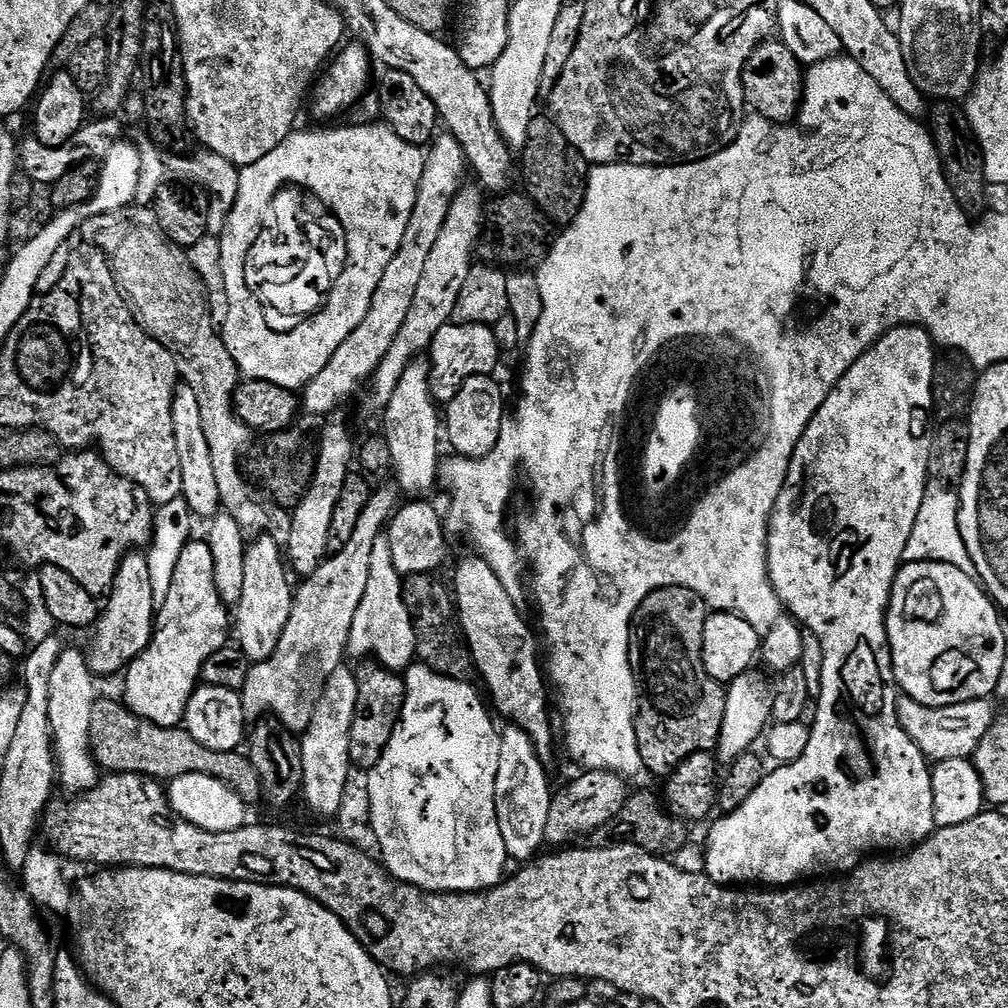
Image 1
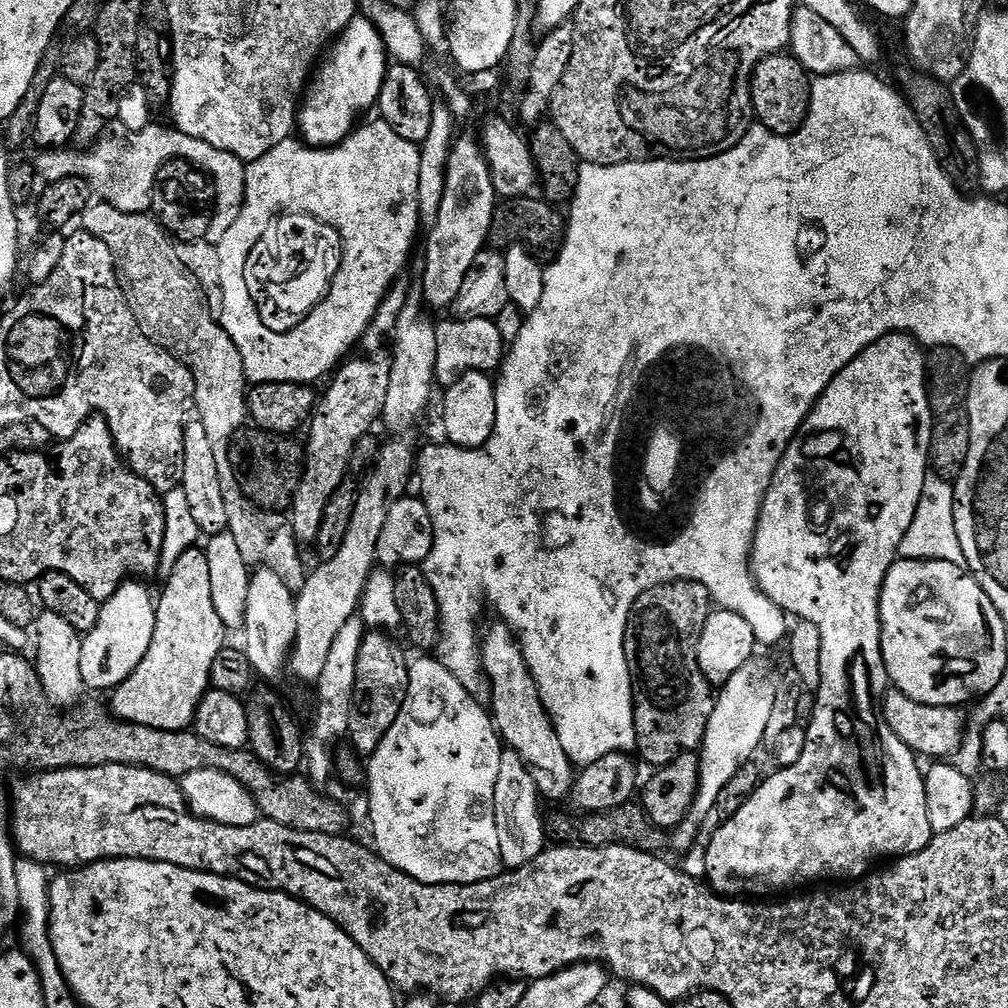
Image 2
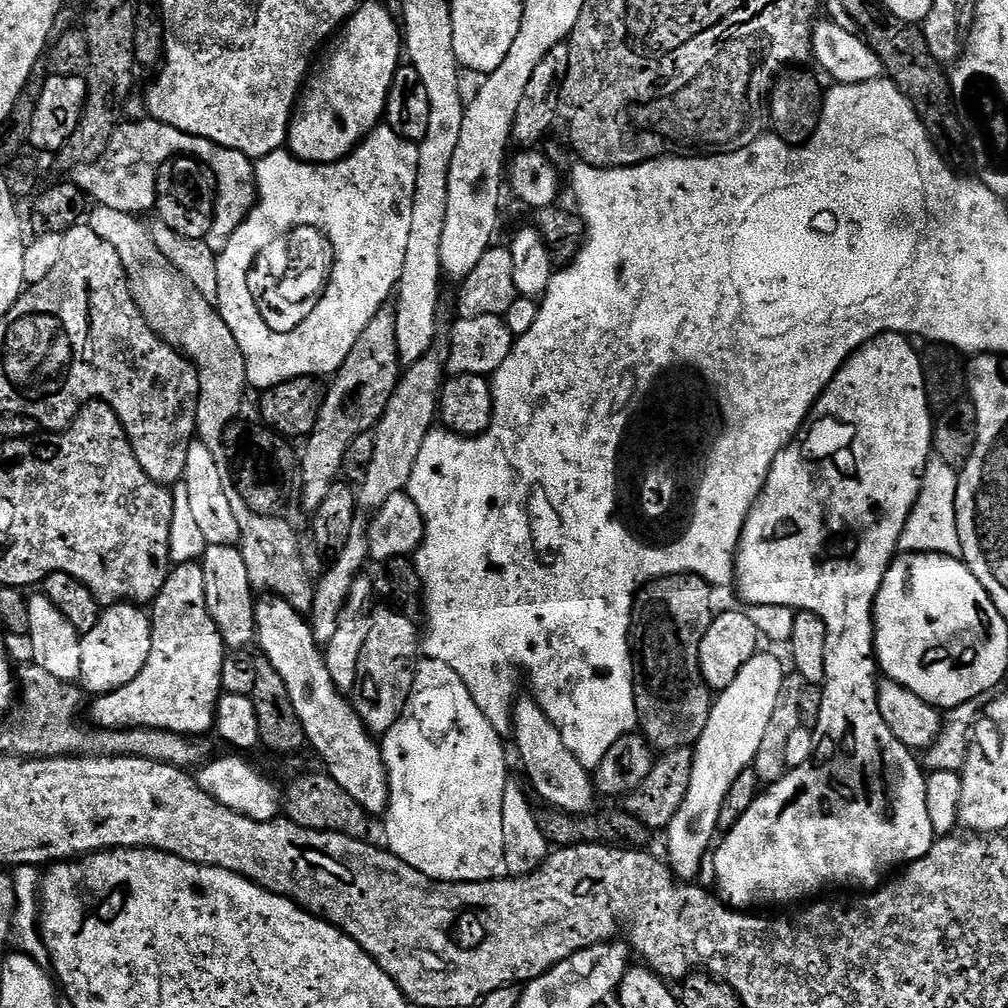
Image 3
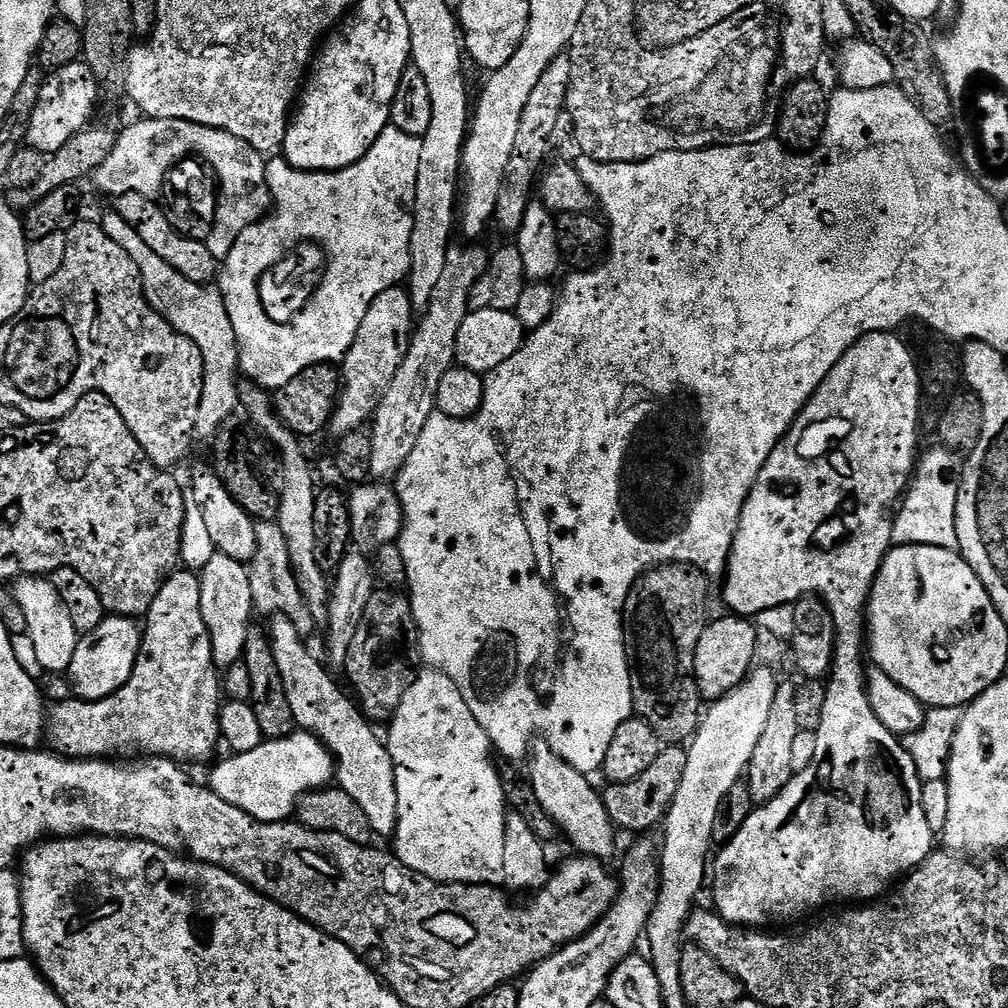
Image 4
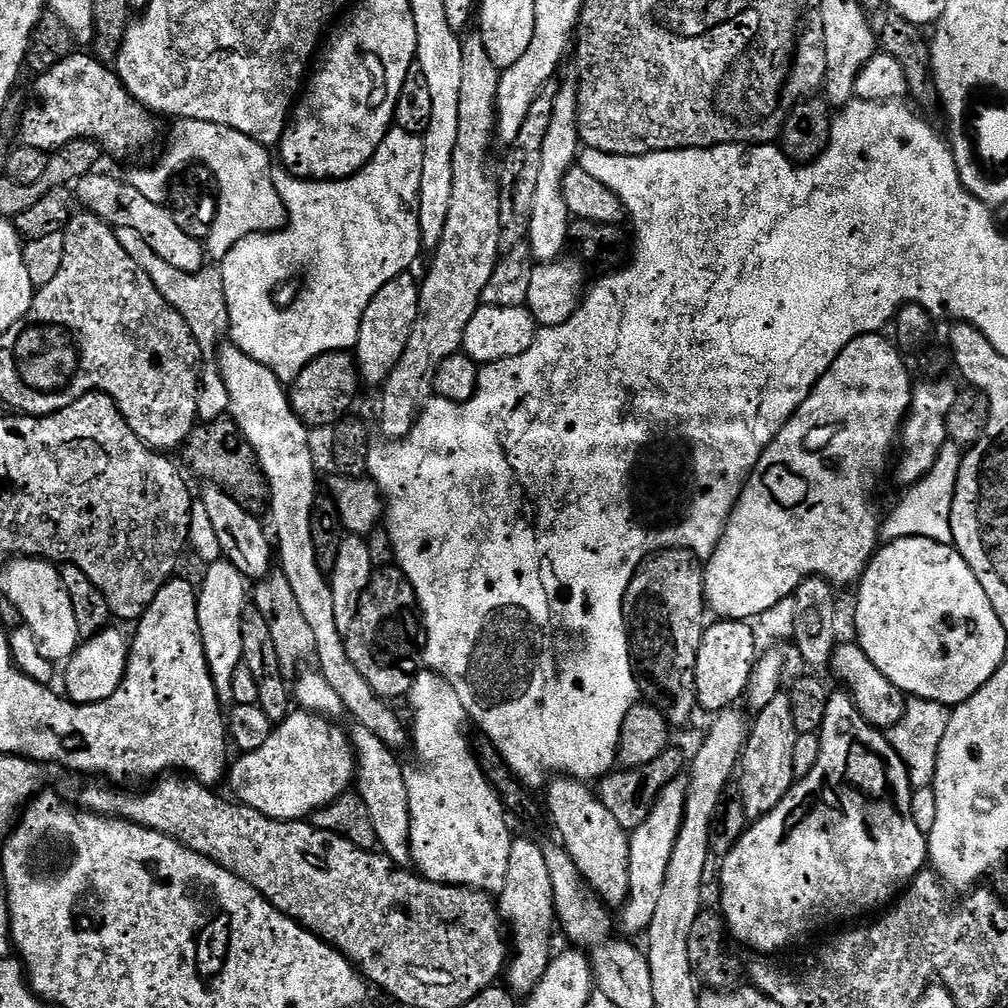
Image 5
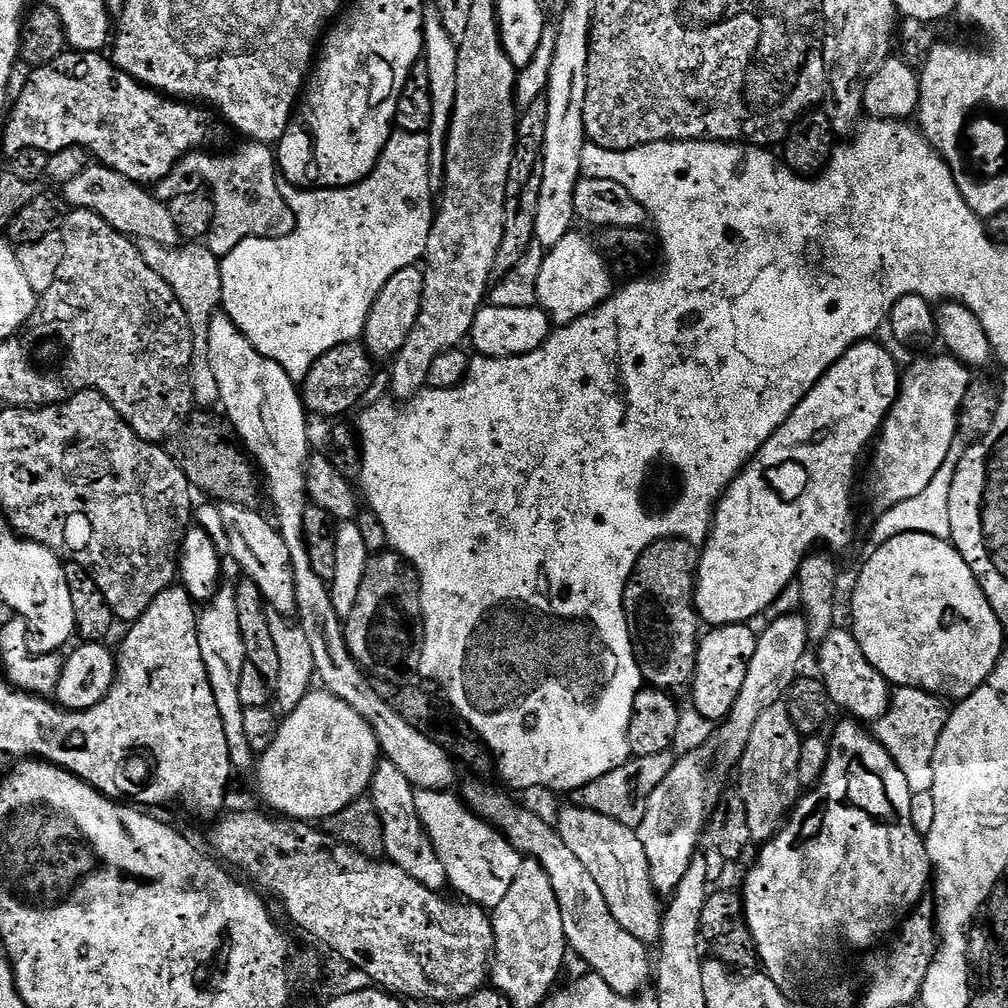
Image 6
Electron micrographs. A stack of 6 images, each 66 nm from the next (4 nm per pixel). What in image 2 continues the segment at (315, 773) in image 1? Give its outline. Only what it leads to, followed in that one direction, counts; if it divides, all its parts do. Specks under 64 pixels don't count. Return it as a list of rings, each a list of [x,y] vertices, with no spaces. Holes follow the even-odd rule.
[[[360,615],[351,616],[338,630],[338,638],[330,648],[330,658],[326,658],[326,667],[322,670],[322,678],[315,685],[314,691],[320,695],[320,705],[316,708],[316,744],[307,749],[306,772],[316,786],[323,786],[332,776],[332,756],[324,744],[332,744],[339,736],[349,735],[348,723],[354,714],[356,698],[356,667],[358,666],[358,650],[366,635],[364,619]]]

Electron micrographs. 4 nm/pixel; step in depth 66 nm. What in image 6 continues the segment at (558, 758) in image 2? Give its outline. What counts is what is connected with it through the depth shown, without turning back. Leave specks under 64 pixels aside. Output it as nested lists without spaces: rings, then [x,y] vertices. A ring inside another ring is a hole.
[[[567,807],[561,810],[560,821],[555,821],[554,827],[567,848],[597,882],[614,921],[644,945],[659,945],[664,921],[662,900],[652,886],[650,866],[646,862],[646,850],[642,850],[639,831],[622,826],[622,822],[614,822],[614,818],[606,818],[606,814],[598,814],[594,810]]]

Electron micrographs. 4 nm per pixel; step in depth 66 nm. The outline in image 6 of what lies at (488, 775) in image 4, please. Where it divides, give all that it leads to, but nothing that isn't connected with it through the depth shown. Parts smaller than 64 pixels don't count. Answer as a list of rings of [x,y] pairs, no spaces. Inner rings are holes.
[[[448,790],[417,791],[418,818],[448,875],[448,884],[456,887],[467,903],[479,904],[481,908],[491,910],[502,902],[502,898],[506,898],[510,886],[514,886],[522,856],[503,832],[476,815],[460,796],[451,794]]]

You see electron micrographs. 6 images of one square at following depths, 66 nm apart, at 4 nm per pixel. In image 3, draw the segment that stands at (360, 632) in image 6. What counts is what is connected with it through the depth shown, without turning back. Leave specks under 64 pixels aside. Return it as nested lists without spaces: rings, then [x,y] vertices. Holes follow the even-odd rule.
[[[380,608],[371,613],[366,630],[366,640],[362,642],[362,654],[356,663],[356,684],[368,704],[355,705],[360,721],[373,734],[383,734],[394,726],[400,716],[408,695],[412,693],[412,677],[418,663],[418,653],[422,644],[416,640],[416,624],[408,616],[395,612],[392,608]]]

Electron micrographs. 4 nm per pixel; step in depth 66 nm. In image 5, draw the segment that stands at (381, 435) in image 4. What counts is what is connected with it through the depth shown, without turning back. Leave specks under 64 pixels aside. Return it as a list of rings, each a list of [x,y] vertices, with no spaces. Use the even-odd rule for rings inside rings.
[[[479,34],[465,35],[462,43],[462,102],[458,102],[458,146],[454,146],[454,182],[450,198],[450,214],[446,214],[446,230],[442,230],[442,238],[431,253],[432,265],[428,273],[422,276],[420,286],[420,313],[414,322],[414,330],[410,334],[410,342],[406,342],[406,350],[402,350],[402,358],[398,358],[398,366],[382,385],[384,397],[380,400],[380,432],[383,439],[395,442],[404,439],[416,425],[416,418],[421,408],[433,399],[434,374],[446,358],[461,351],[464,346],[466,326],[470,326],[470,318],[482,306],[482,290],[486,290],[486,282],[490,282],[490,274],[494,274],[496,262],[502,255],[500,247],[500,189],[497,181],[488,177],[488,151],[494,145],[496,130],[496,99],[500,85],[501,69],[497,68],[486,52],[486,46]]]

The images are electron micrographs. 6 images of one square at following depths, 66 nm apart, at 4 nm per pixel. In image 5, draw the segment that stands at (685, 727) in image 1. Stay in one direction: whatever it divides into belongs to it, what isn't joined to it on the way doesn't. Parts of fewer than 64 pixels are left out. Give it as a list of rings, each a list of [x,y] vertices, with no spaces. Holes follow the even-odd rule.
[[[667,548],[665,552],[656,552],[648,559],[641,562],[635,574],[632,575],[630,586],[624,595],[624,627],[628,630],[628,647],[632,649],[632,668],[636,671],[638,692],[647,703],[659,710],[668,719],[669,725],[684,724],[692,716],[692,711],[697,711],[696,703],[696,659],[698,658],[698,646],[704,637],[706,627],[706,605],[704,602],[704,564],[701,557],[696,556],[686,548]]]

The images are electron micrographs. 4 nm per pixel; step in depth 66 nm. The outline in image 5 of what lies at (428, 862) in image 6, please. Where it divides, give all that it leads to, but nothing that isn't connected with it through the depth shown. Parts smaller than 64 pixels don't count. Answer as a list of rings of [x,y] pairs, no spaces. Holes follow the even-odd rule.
[[[359,726],[353,729],[350,739],[356,753],[354,784],[358,795],[369,811],[370,822],[373,823],[374,834],[383,855],[390,857],[397,866],[407,865],[410,860],[410,802],[406,794],[404,768],[396,761],[397,753],[384,745],[370,730]]]

